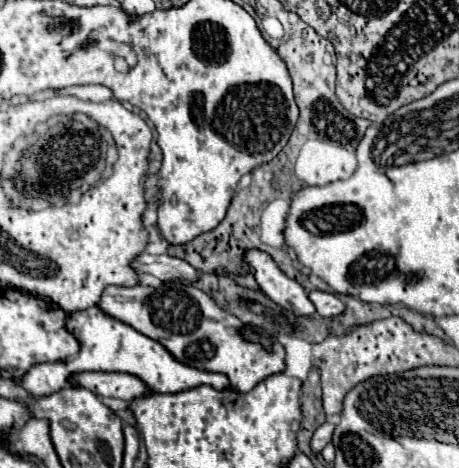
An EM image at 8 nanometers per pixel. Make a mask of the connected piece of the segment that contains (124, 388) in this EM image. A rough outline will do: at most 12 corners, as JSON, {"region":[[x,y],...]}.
{"region":[[81,372],[70,384],[132,402],[150,394],[138,376]]}

